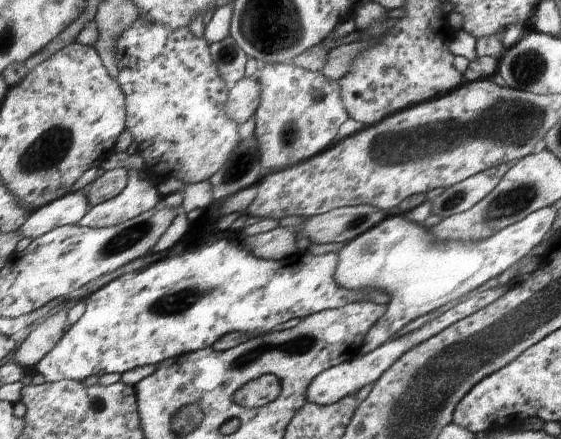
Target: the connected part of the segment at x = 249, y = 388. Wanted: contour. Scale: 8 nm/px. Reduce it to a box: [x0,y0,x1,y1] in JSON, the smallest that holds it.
[234,374,280,408]

